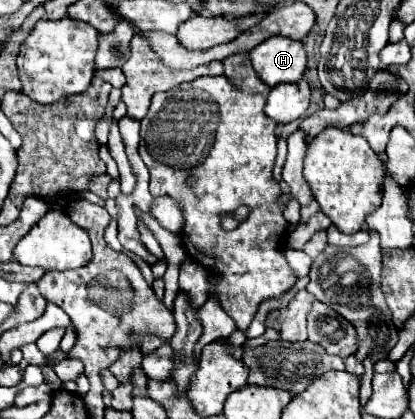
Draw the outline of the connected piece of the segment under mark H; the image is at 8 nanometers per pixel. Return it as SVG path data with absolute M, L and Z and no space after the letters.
M270 37L268 41L256 45L248 55L254 71L268 87L284 81L300 81L308 65L304 43L290 37Z

